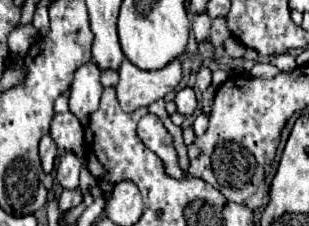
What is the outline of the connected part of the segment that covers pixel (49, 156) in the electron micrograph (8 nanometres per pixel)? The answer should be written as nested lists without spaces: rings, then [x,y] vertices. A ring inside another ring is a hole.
[[[45,134],[41,138],[41,144],[39,144],[39,156],[41,156],[41,162],[43,162],[43,172],[45,174],[49,174],[53,170],[53,164],[55,164],[57,154],[59,154],[57,144],[53,142],[53,138],[49,134]]]

